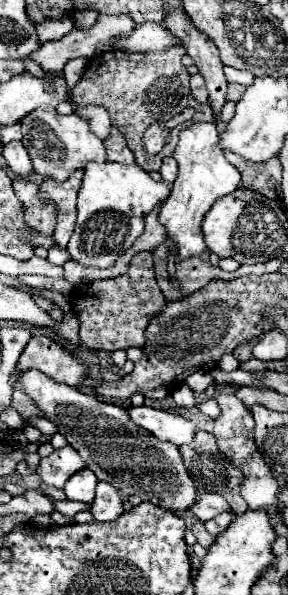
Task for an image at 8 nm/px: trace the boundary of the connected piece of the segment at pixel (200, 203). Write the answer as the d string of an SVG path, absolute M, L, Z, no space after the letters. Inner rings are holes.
M194 123L180 133L180 141L174 153L174 159L178 163L178 177L172 185L170 197L164 201L158 213L158 221L166 227L168 241L176 247L180 259L202 255L206 251L202 235L204 215L210 211L218 197L236 191L240 185L240 173L226 161L224 153L216 147L216 139L218 131L214 123Z

